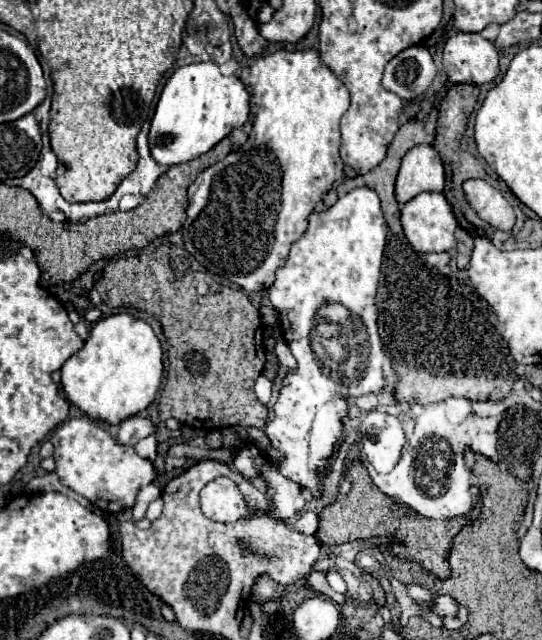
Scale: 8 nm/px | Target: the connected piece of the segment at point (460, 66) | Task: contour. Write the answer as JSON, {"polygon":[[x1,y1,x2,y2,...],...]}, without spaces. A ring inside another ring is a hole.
{"polygon":[[454,33,444,45,444,71,452,83,490,83,498,75,498,51,478,33]]}

